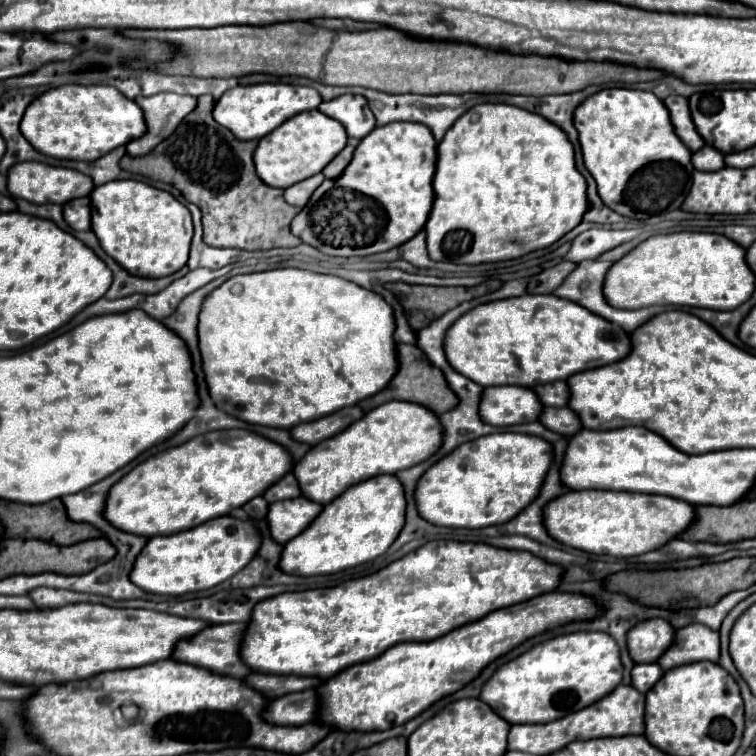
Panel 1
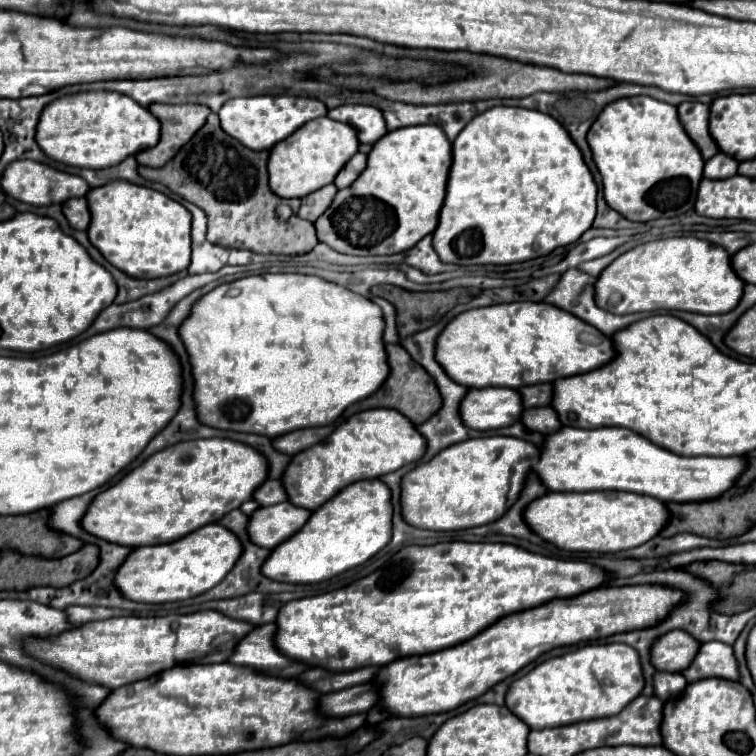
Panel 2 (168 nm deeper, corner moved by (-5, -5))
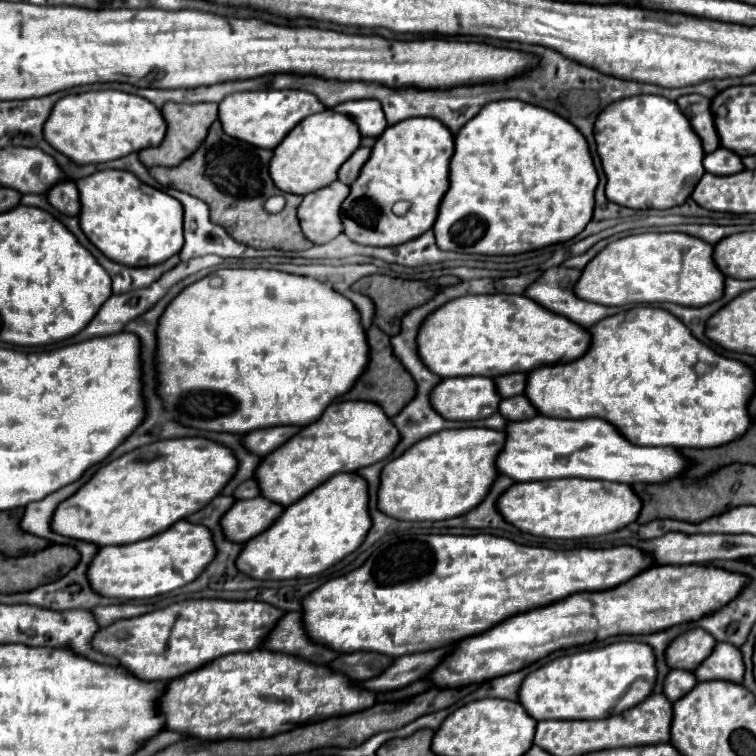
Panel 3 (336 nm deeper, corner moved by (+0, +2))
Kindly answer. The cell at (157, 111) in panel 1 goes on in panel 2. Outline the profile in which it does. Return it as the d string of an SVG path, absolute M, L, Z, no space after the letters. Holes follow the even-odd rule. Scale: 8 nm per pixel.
M153 104L149 110L161 122L161 140L157 146L139 152L135 158L141 166L151 168L165 166L211 114L211 108L203 104Z

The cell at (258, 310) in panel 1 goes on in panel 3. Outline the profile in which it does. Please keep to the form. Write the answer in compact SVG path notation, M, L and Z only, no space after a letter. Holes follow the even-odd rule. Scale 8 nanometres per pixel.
M222 269L216 273L206 275L204 279L192 283L186 287L164 311L164 315L158 321L158 379L160 387L158 393L162 397L164 409L170 413L172 419L180 421L186 427L206 429L206 431L226 431L226 433L242 433L256 431L262 427L274 427L274 425L310 425L314 423L322 411L344 393L354 387L362 371L366 371L368 363L368 343L366 343L366 331L360 321L360 311L356 305L346 299L342 293L334 291L330 285L320 283L318 279L304 277L304 275L292 275L292 273L280 273L274 269Z

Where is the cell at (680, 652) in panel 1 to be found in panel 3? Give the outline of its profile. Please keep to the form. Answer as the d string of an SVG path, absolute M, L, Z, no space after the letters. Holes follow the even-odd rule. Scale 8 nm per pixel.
M716 643L712 653L692 671L698 681L712 681L712 679L724 679L742 683L744 675L744 663L742 653L738 647L730 643Z

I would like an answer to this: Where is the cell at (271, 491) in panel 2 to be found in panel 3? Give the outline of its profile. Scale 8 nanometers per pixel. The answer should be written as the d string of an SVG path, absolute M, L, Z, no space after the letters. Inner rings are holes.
M256 479L244 481L244 483L234 491L234 497L236 497L236 499L252 499L252 497L258 497L258 495L260 495L260 489L258 489Z

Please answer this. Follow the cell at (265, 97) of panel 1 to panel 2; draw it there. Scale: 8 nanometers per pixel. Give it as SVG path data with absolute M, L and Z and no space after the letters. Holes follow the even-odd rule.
M251 96L251 98L233 98L223 104L219 110L221 128L231 134L235 140L243 142L249 150L271 150L277 142L291 136L305 122L321 118L327 114L327 106L309 96Z

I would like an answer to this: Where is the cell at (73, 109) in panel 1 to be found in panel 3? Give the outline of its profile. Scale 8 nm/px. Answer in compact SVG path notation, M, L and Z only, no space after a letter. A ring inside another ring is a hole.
M88 91L66 95L56 101L50 119L44 123L44 139L78 165L106 163L132 151L156 147L166 133L160 109L150 101L124 91Z

